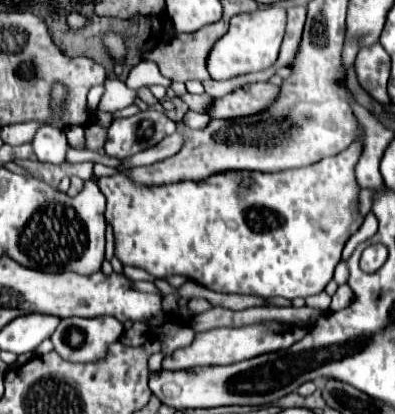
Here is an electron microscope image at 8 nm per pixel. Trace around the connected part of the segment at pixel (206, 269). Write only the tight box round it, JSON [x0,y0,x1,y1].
[97,142,363,300]

